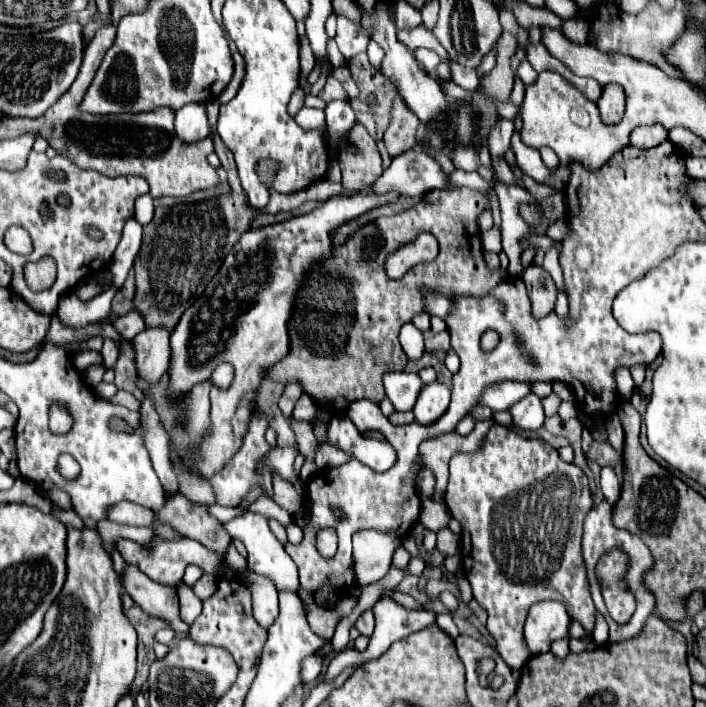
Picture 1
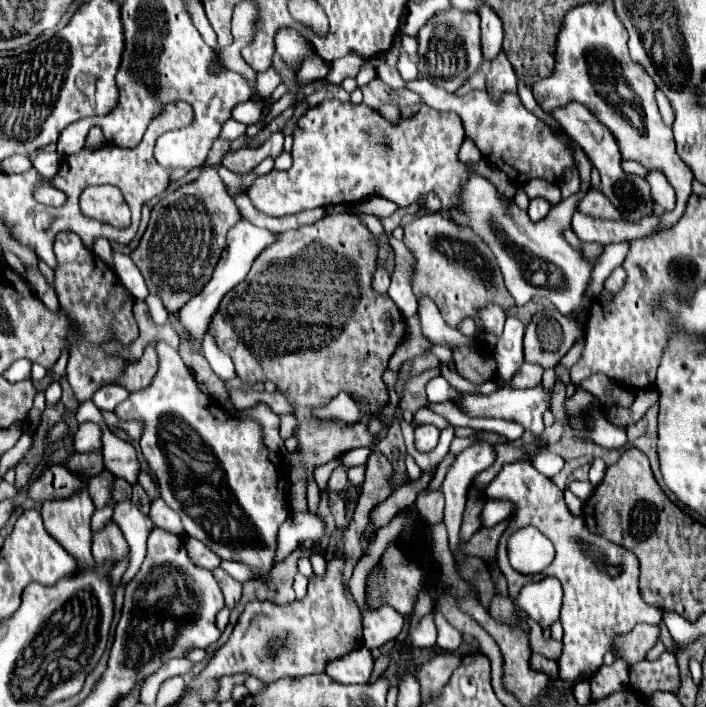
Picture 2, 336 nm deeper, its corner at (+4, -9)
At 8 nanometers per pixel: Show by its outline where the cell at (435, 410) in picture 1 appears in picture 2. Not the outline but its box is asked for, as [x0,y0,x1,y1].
[414,424,440,454]

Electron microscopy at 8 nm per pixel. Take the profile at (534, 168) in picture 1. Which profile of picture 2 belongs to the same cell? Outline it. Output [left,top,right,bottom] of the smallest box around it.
[528,198,550,222]

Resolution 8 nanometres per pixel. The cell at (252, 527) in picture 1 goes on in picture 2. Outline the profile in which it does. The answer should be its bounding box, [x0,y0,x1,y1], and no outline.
[150,498,184,534]

